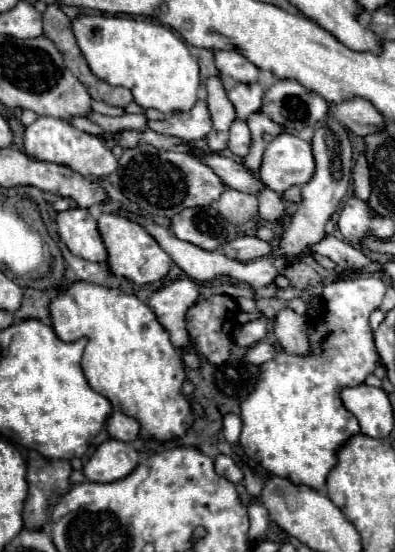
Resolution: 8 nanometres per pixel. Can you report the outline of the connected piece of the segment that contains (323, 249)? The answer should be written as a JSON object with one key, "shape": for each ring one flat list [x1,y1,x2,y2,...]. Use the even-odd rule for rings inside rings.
{"shape":[[329,234,325,238,321,238,317,244,309,246,309,250,331,258,339,268,347,268,347,266,363,268,365,264,371,262,367,256,361,254,361,250,357,250,351,244,335,238,335,236,329,236]]}

